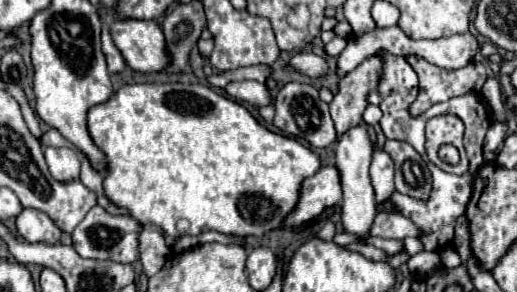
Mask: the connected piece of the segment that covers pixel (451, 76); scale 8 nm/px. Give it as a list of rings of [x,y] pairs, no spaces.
[[[411,55],[407,57],[407,61],[419,75],[419,97],[409,109],[411,115],[421,115],[431,105],[457,95],[479,93],[487,79],[483,63],[469,63],[457,71],[445,71],[443,67],[437,67],[421,57]]]

